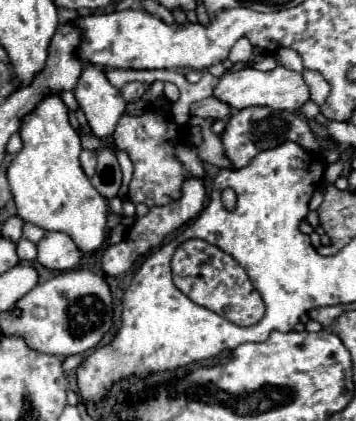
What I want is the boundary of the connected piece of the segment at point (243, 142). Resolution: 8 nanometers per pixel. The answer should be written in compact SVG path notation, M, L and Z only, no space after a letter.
M243 108L231 116L223 132L225 154L231 158L235 168L245 168L245 164L261 152L261 148L249 140L249 124L253 124L253 108Z

